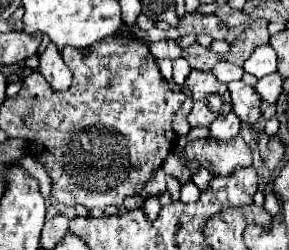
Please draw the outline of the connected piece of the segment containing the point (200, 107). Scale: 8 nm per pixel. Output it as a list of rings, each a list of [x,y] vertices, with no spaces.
[[[190,71],[184,89],[190,93],[194,107],[188,115],[190,127],[208,127],[216,117],[228,115],[232,111],[230,91],[220,83],[214,73]]]

